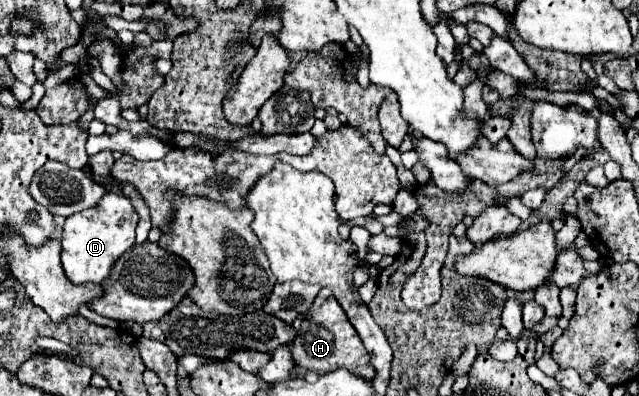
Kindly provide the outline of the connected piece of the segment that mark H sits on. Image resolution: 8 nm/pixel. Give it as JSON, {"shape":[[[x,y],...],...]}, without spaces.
{"shape":[[[330,296],[318,312],[314,312],[308,320],[302,322],[300,332],[298,332],[296,340],[292,342],[292,356],[294,356],[296,366],[318,372],[318,374],[326,374],[326,372],[334,372],[338,368],[346,368],[346,370],[350,370],[358,376],[370,378],[370,380],[376,376],[376,368],[370,364],[368,350],[364,348],[360,336],[356,334],[346,312],[334,300],[334,296]]]}

